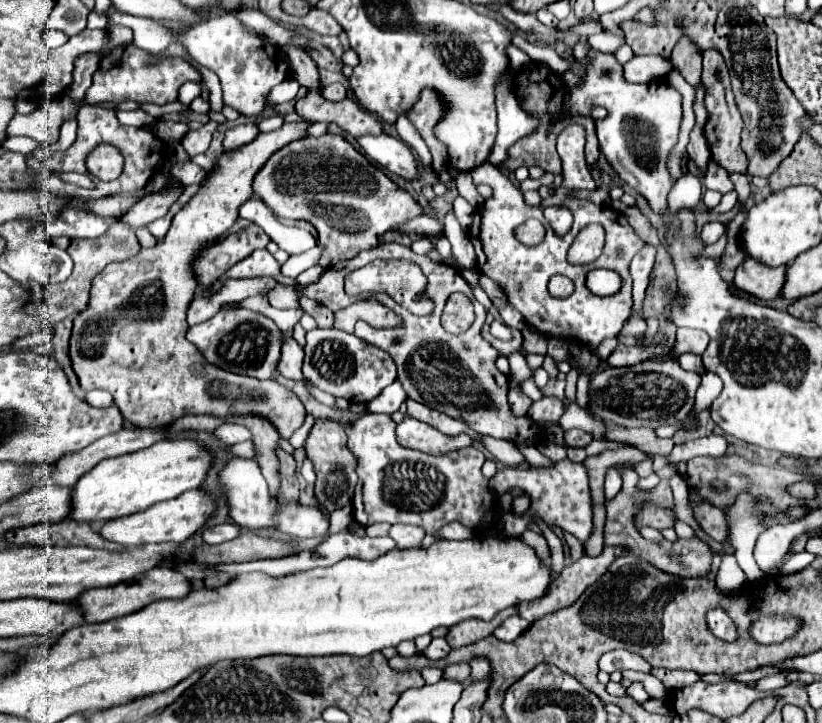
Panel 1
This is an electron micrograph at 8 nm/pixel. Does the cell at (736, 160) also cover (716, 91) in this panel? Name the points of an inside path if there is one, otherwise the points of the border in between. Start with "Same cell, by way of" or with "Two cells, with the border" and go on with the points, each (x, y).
Same cell, by way of (727, 149), (727, 134)

